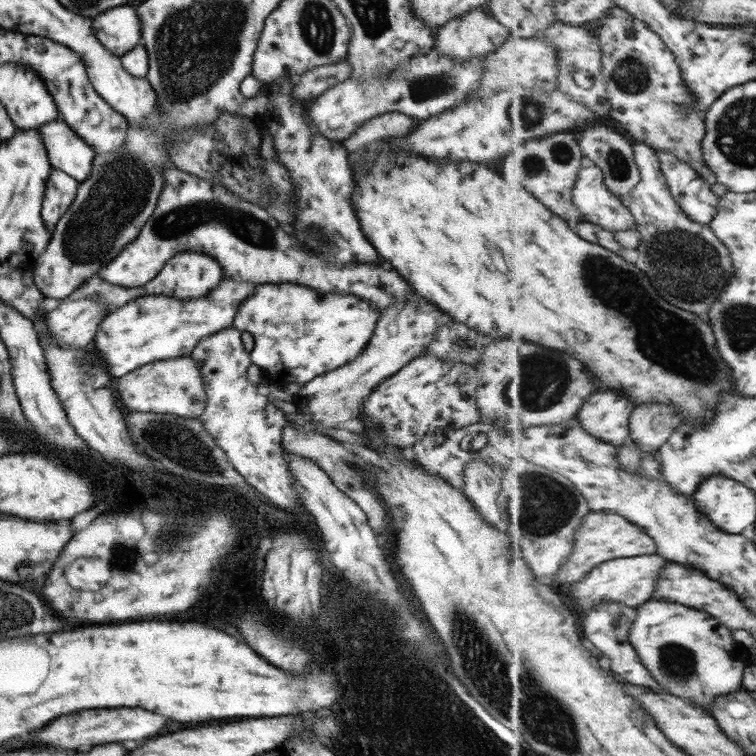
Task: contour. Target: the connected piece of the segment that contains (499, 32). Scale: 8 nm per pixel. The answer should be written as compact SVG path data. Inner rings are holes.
M484 3L448 20L443 26L436 29L432 48L438 54L448 56L453 60L469 60L474 56L484 56L488 52L494 51L508 36L509 29L503 28L502 24L490 17L486 11L486 3Z

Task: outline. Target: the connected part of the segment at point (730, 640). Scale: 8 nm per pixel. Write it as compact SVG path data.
M665 598L647 601L637 608L637 618L630 630L630 641L639 653L642 663L650 670L653 678L660 682L665 693L682 696L696 702L709 713L718 696L730 694L745 687L744 672L751 664L751 652L734 639L734 631L727 628L718 618L678 602Z

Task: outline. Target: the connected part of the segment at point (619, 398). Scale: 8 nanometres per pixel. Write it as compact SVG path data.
M615 390L591 395L577 418L595 438L621 448L631 438L631 416L636 406L631 399Z

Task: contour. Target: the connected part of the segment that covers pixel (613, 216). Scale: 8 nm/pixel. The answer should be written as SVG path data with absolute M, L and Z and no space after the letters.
M590 161L584 163L580 170L574 188L574 202L585 221L598 224L607 230L616 233L632 230L636 226L636 218L629 203L610 191L603 169Z

